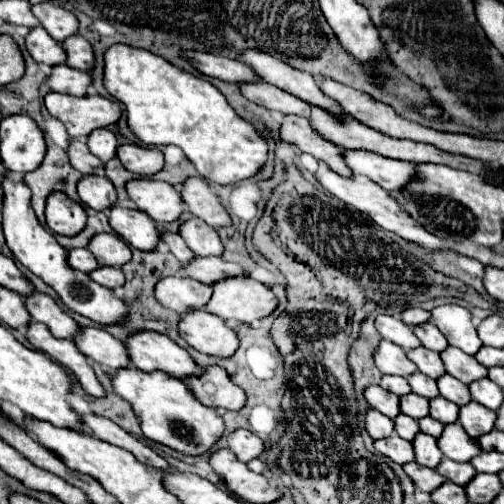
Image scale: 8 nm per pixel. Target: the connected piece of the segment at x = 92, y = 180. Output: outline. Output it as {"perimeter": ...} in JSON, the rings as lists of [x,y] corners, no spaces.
{"perimeter":[[[101,175],[83,177],[79,181],[77,189],[79,189],[81,201],[95,211],[111,209],[117,201],[117,191],[115,191],[113,183],[107,177],[101,177]]]}

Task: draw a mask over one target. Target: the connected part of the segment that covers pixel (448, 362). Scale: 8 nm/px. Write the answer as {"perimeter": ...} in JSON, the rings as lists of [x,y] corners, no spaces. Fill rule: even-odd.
{"perimeter":[[[447,347],[441,353],[441,359],[445,363],[445,369],[449,375],[459,379],[461,383],[469,385],[475,379],[485,379],[487,377],[487,367],[479,365],[479,361],[473,355],[467,355],[459,351],[457,347]]]}

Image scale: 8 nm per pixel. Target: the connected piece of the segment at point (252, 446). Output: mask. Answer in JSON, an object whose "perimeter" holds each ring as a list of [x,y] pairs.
{"perimeter":[[[237,429],[233,435],[227,437],[229,449],[243,461],[249,463],[251,459],[261,457],[261,453],[265,451],[265,443],[263,439],[259,439],[255,433],[247,431],[247,429]]]}

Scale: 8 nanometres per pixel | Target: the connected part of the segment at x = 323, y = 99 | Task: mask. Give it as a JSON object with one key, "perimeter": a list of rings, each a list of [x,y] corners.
{"perimeter":[[[245,51],[243,61],[255,69],[255,73],[265,81],[271,83],[291,95],[297,95],[299,99],[321,107],[323,111],[329,111],[337,119],[343,119],[345,111],[339,103],[335,103],[331,97],[327,97],[321,87],[317,87],[315,79],[299,69],[289,67],[287,63],[263,53],[263,51]]]}

